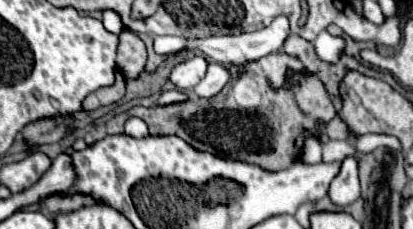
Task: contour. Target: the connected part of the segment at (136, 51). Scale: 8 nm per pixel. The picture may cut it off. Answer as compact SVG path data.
M124 28L118 44L118 68L126 78L136 78L146 64L146 46L136 32Z

